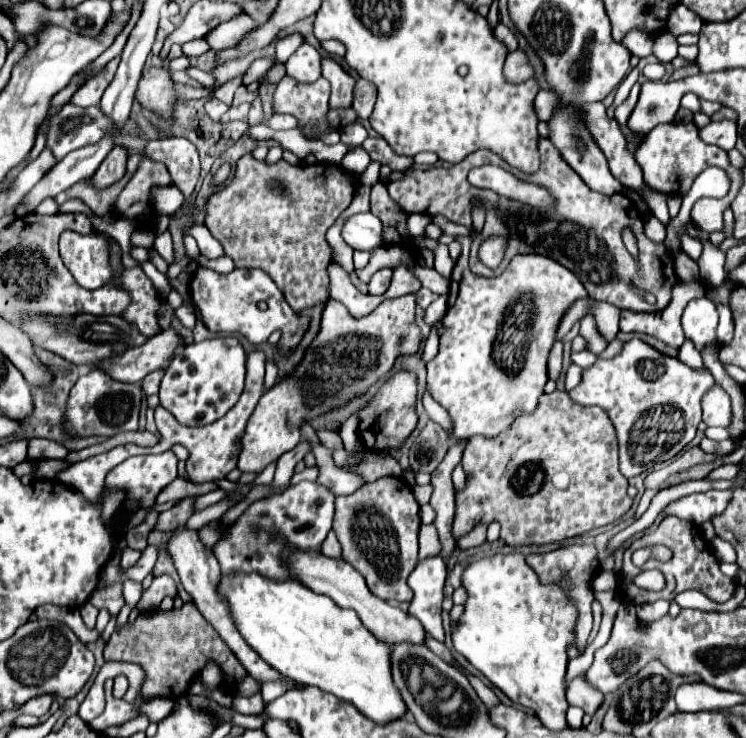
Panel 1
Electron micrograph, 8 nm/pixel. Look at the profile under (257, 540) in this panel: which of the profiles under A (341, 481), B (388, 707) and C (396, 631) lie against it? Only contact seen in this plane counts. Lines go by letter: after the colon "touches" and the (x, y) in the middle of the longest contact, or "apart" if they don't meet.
A: touches (326, 488)
B: touches (261, 574)
C: touches (302, 550)

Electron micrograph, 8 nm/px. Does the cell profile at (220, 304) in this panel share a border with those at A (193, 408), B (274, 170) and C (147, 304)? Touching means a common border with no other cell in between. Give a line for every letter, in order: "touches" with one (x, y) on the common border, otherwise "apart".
A: touches (223, 334)
B: touches (275, 284)
C: apart

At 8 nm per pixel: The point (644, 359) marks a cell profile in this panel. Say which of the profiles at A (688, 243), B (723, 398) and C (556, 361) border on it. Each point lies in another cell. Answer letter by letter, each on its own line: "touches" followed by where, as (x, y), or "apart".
A: apart
B: touches (700, 400)
C: apart

